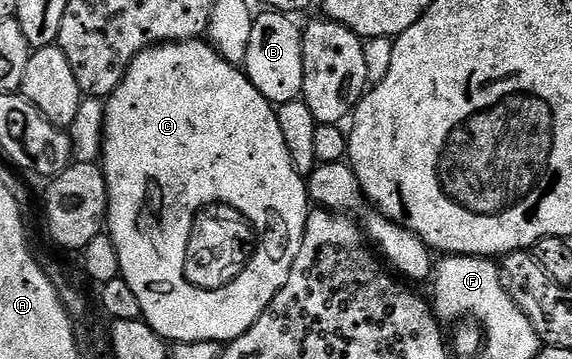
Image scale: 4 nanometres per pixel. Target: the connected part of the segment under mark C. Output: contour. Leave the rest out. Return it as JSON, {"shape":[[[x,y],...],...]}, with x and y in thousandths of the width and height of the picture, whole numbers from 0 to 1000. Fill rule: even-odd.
{"shape":[[[353,109],[336,114],[301,114],[287,125],[267,125],[255,136],[224,187],[212,231],[182,281],[178,329],[178,423],[175,429],[178,485],[185,493],[185,602],[189,655],[203,677],[203,710],[210,710],[210,769],[231,799],[238,833],[245,833],[247,891],[257,894],[267,916],[292,953],[313,950],[386,950],[400,955],[413,947],[483,833],[490,799],[503,788],[503,755],[510,755],[510,733],[517,721],[517,699],[524,699],[524,677],[531,666],[531,632],[545,579],[537,496],[524,490],[517,465],[510,465],[510,432],[503,432],[503,398],[497,398],[497,376],[490,368],[486,306],[474,292],[455,253],[448,253],[442,231],[432,220],[418,184],[399,175],[376,139],[372,125]],[[358,560],[409,560],[416,582],[430,582],[442,616],[451,616],[451,638],[458,638],[458,705],[444,716],[444,738],[437,738],[437,760],[423,760],[416,772],[416,794],[402,794],[402,805],[388,805],[388,816],[339,816],[325,783],[318,783],[318,694],[325,694],[325,649],[332,630],[332,602],[346,571]]]}

